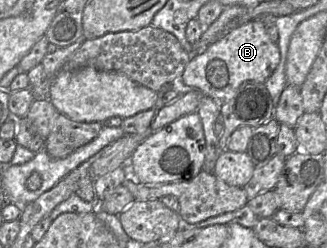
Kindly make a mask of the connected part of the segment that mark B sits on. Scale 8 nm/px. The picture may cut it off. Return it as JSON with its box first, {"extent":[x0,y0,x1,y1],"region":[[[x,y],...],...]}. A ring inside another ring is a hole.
{"extent":[172,20,280,103],"region":[[[252,20],[225,33],[202,54],[192,55],[183,73],[172,88],[184,94],[198,90],[217,103],[227,102],[245,82],[264,83],[280,62],[280,51],[265,30],[261,20]]]}

